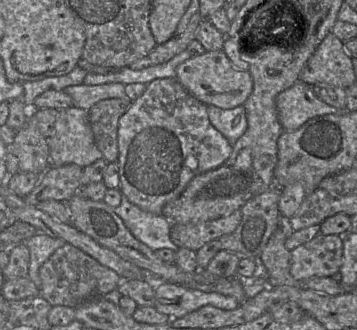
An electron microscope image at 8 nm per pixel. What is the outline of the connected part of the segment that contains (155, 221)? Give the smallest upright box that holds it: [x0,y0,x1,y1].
[114,195,179,252]

